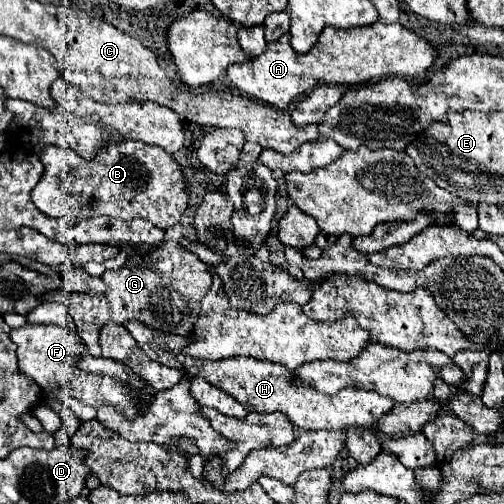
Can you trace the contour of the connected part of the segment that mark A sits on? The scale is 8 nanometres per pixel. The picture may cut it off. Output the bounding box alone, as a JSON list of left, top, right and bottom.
[229,20,437,108]

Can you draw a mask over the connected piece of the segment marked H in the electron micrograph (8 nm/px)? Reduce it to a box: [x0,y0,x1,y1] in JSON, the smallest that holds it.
[201,356,395,430]

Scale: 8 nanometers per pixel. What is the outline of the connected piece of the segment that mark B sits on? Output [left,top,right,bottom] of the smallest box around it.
[31,140,187,230]

